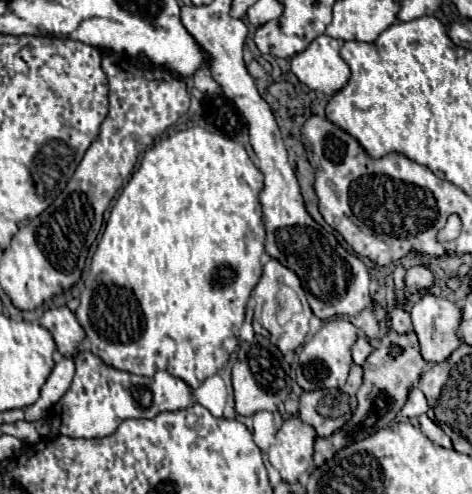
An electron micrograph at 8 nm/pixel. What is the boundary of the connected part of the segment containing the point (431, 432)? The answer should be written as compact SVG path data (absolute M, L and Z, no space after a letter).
M421 414L421 416L419 416L419 428L421 428L421 432L423 432L433 444L443 446L443 448L453 448L449 436L447 436L433 420L429 420L427 414Z

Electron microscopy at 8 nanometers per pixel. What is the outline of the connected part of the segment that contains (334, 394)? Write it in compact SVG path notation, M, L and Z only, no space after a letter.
M353 366L343 388L303 392L299 400L299 418L311 424L319 436L331 436L357 408L357 390L363 384L363 368Z

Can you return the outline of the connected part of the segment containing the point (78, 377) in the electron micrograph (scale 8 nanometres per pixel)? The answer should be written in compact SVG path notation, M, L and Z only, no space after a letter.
M79 352L75 356L75 368L71 388L47 414L51 436L65 434L71 438L103 438L113 434L127 418L153 418L159 412L181 410L195 404L187 384L167 372L157 372L153 378L119 372L103 364L91 352Z

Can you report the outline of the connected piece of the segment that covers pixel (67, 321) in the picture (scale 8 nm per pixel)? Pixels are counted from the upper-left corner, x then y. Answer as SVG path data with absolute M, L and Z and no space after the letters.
M67 306L45 310L43 316L39 318L39 324L51 332L51 336L55 338L55 344L63 356L73 358L77 354L79 340L83 340L85 332L83 332L81 324L77 322L75 314Z

